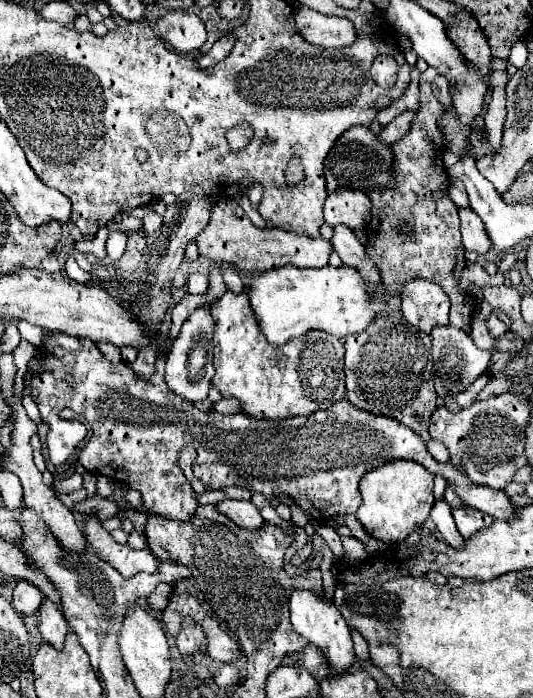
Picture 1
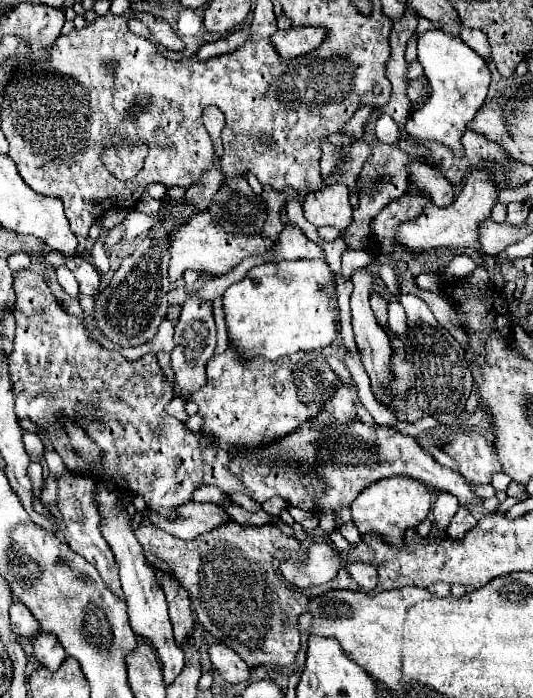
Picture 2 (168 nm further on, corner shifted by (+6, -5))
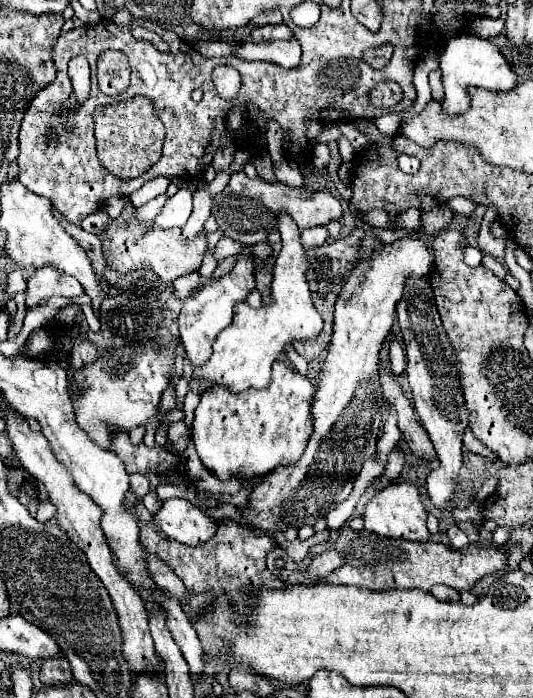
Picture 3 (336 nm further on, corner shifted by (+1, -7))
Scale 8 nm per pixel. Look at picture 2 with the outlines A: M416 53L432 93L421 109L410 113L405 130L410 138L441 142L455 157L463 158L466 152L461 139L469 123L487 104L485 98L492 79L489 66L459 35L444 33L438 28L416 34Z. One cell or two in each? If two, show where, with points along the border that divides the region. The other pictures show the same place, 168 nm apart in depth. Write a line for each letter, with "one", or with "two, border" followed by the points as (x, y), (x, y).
A: one

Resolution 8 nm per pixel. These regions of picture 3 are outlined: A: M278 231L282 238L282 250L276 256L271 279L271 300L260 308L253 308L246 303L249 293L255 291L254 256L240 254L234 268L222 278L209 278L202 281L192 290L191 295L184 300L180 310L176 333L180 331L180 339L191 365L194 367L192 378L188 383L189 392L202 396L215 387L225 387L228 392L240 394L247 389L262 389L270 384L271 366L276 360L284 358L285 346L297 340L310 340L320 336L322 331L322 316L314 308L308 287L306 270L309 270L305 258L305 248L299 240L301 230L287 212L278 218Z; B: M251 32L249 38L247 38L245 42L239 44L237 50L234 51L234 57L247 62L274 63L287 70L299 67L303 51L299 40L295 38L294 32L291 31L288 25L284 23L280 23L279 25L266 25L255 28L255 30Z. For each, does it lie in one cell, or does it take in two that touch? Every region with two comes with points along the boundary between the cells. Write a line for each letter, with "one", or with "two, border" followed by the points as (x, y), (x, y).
A: two, border (245, 300), (241, 300), (233, 307), (232, 319), (213, 341), (209, 357), (194, 368)
B: two, border (294, 38), (271, 39), (259, 42), (246, 41)

